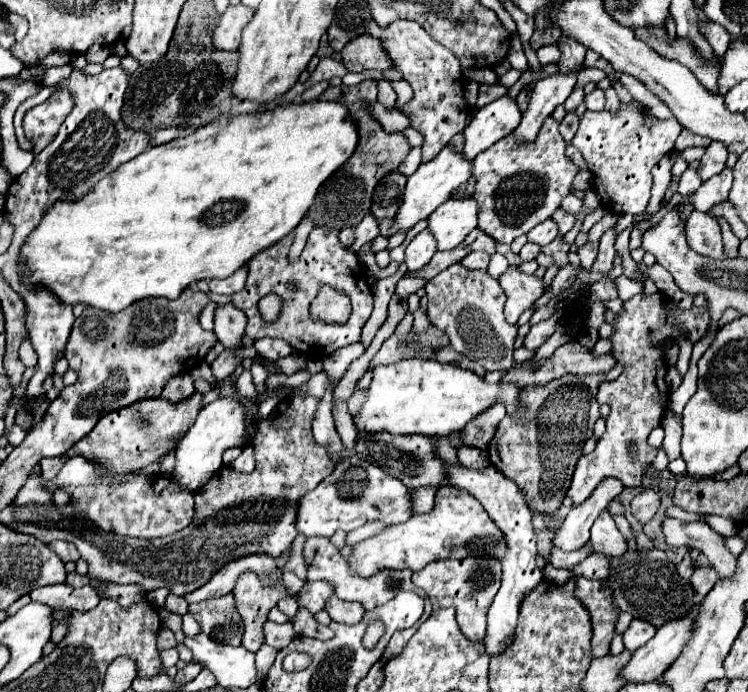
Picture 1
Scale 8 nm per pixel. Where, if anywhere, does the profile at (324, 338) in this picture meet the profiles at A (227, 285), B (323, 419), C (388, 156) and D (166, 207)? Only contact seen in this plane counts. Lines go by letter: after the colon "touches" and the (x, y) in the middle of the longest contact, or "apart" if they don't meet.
A: touches (245, 281)
B: apart
C: touches (326, 227)
D: touches (269, 246)

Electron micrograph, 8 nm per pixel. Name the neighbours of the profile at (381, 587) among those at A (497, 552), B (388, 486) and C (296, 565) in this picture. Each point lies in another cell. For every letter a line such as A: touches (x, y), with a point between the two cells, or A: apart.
A: touches (376, 571)
B: touches (317, 536)
C: touches (304, 559)

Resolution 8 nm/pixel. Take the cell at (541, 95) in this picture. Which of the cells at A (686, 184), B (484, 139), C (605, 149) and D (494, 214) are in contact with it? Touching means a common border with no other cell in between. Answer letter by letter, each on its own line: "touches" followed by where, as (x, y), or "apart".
A: apart
B: touches (519, 122)
C: apart
D: touches (536, 133)

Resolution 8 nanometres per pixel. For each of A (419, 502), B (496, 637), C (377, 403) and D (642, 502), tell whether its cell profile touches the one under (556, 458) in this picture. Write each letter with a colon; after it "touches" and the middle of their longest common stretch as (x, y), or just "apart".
A: apart
B: touches (516, 486)
C: touches (522, 404)
D: apart

